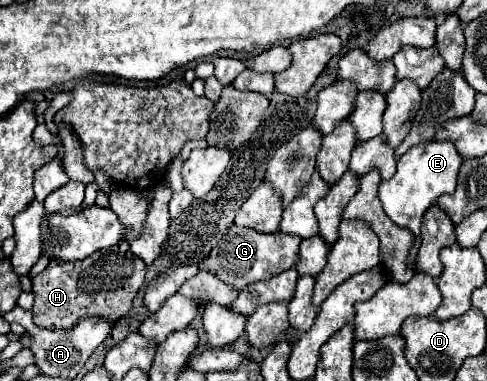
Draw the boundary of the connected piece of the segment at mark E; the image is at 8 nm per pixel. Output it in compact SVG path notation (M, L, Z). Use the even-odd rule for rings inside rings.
M428 141L420 147L412 147L404 157L398 159L398 169L392 179L380 183L380 201L384 205L386 215L398 225L406 227L416 235L414 247L410 251L408 263L415 270L416 257L420 247L420 229L424 211L444 193L452 193L456 189L456 177L460 169L462 157L448 141Z

